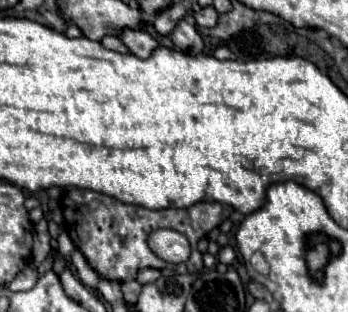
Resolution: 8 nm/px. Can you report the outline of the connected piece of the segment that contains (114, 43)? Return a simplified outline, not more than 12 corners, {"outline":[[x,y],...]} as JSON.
{"outline":[[107,35],[101,44],[119,53],[130,53],[118,37]]}

